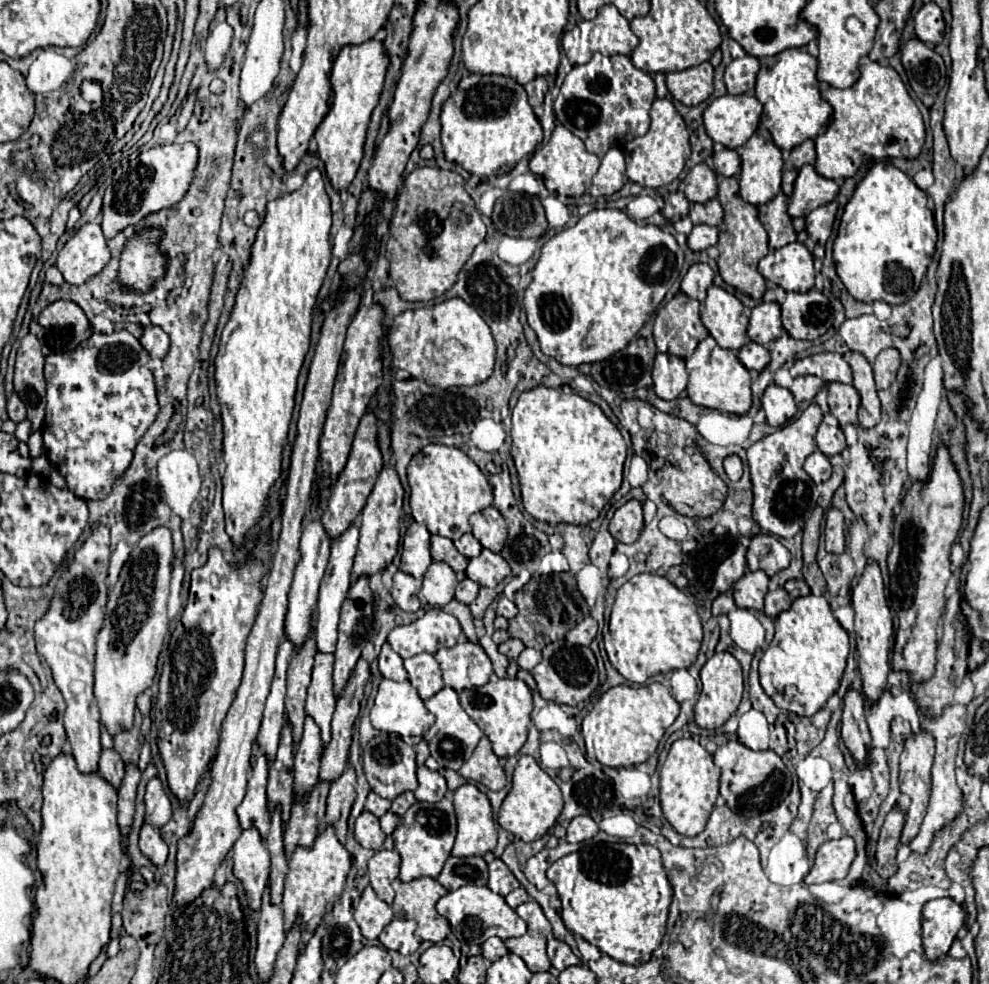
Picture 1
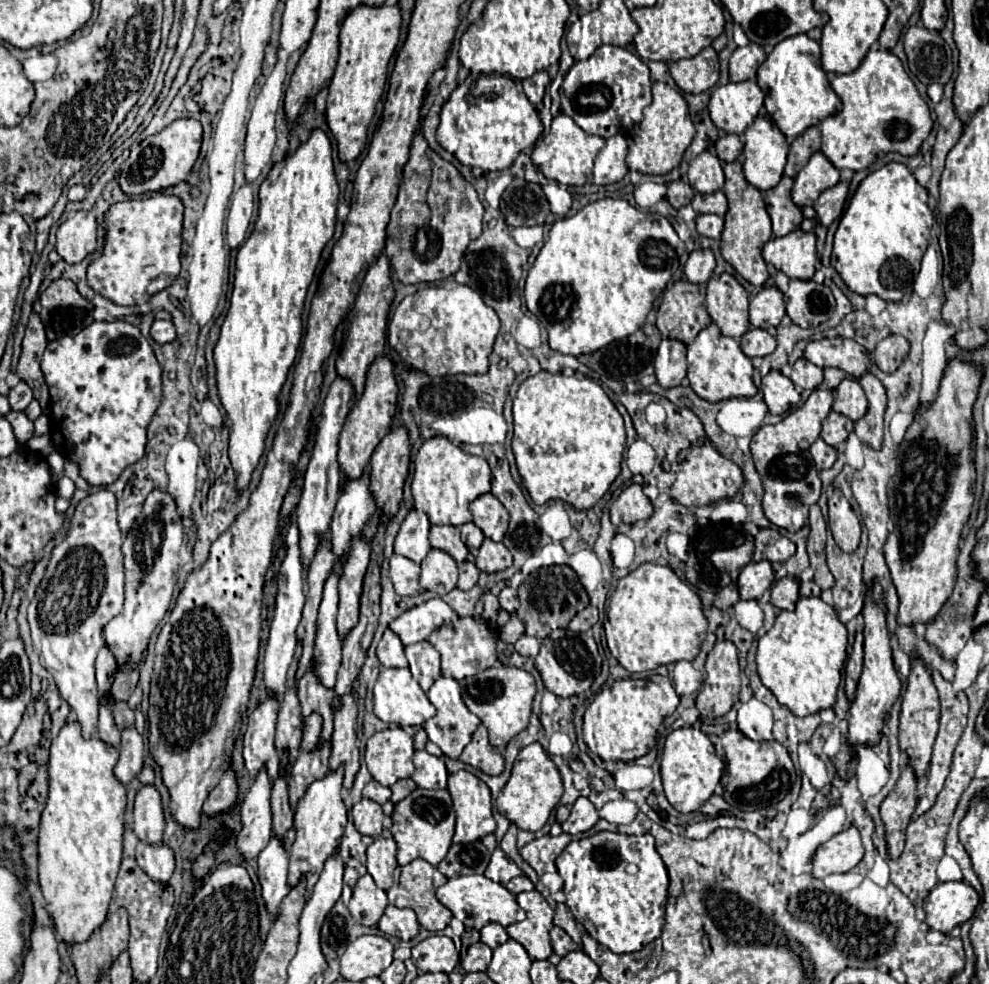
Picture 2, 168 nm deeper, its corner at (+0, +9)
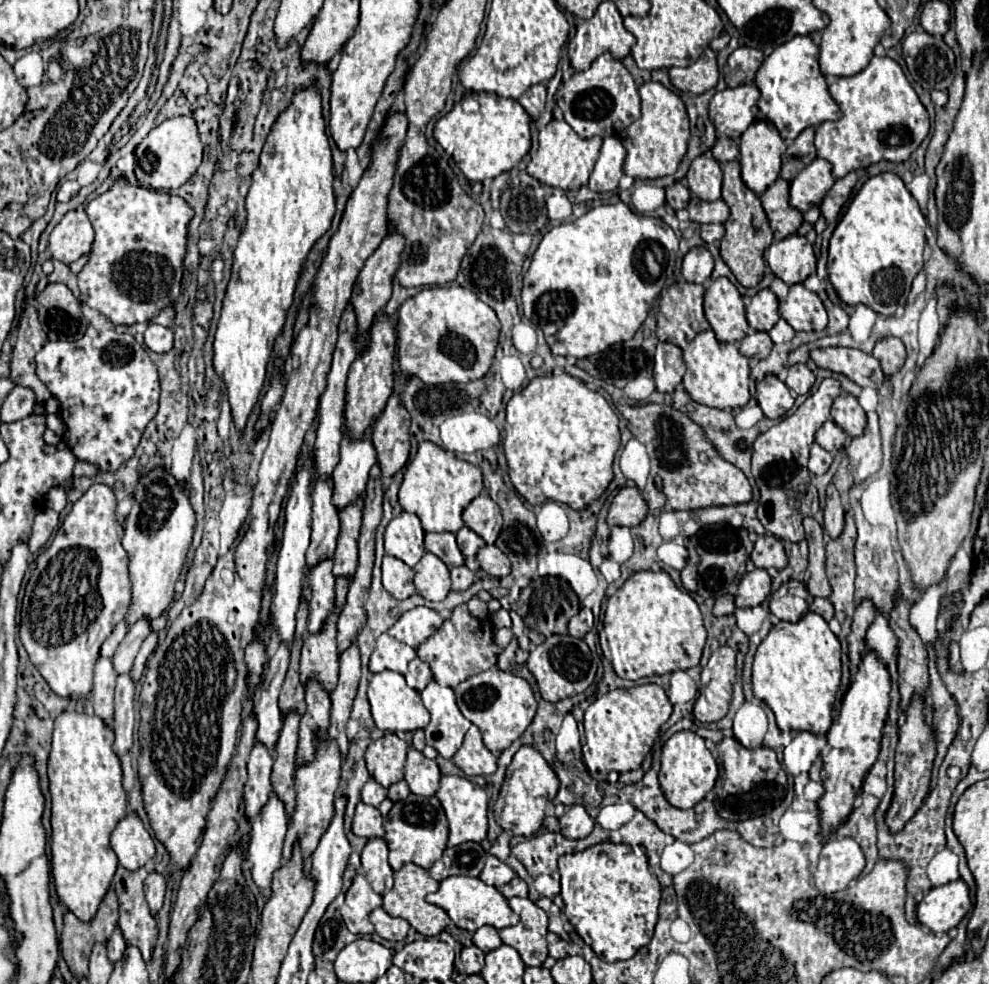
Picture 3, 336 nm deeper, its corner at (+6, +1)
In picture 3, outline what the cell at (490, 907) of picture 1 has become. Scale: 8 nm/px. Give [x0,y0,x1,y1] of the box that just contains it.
[427,875,519,933]

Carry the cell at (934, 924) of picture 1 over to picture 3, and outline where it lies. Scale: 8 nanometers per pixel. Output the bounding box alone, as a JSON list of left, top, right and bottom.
[917,879,971,933]

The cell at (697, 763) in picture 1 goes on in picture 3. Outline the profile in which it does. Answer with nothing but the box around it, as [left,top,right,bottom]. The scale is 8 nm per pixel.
[659,731,717,809]

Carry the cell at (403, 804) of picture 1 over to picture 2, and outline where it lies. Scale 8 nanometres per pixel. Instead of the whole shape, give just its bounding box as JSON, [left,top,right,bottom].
[391,779,417,803]

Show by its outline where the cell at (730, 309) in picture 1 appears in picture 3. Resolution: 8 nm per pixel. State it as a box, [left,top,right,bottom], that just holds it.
[705,277,749,343]

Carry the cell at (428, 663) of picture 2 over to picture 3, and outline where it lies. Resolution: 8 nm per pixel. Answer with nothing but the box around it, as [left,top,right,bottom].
[405,657,433,691]

